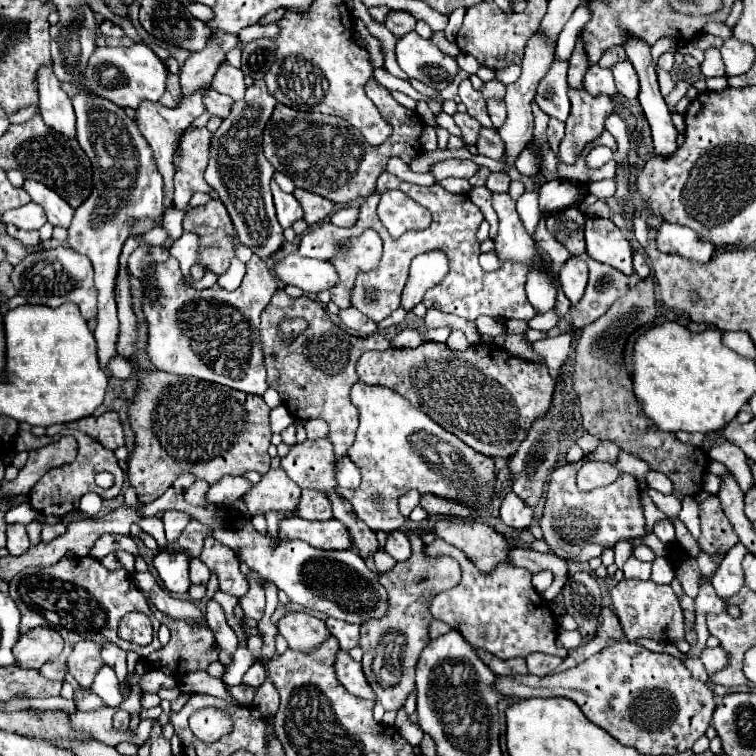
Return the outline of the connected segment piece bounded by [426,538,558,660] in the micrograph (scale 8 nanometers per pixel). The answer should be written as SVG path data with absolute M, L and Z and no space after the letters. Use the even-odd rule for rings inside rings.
M436 538L430 546L426 546L426 554L430 556L452 556L458 560L462 570L462 580L444 592L440 592L432 600L432 616L438 620L446 620L454 630L458 630L472 646L484 648L490 654L508 660L516 656L528 656L532 652L558 654L556 636L558 626L552 610L544 604L544 598L534 590L530 582L530 572L524 568L514 568L508 564L496 564L492 572L478 570L462 550L446 544Z

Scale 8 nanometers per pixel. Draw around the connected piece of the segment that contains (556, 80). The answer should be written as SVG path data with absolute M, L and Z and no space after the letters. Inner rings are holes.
M552 62L550 72L540 80L536 92L536 104L550 116L558 120L566 120L570 114L570 100L568 100L568 82L566 82L566 62Z

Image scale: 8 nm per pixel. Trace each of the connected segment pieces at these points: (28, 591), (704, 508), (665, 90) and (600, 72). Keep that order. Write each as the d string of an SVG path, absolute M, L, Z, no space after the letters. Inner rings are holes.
M74 556L74 558L62 558L48 568L26 568L10 580L10 598L20 608L20 614L22 614L20 632L22 634L38 626L48 626L48 628L58 630L66 642L64 652L62 652L62 662L46 664L42 668L42 674L48 676L48 680L64 680L64 676L68 674L66 660L74 644L80 640L92 640L96 644L104 644L110 640L124 650L134 650L136 646L134 642L122 640L118 636L118 624L130 612L142 612L152 620L154 640L148 644L148 650L152 654L154 650L160 648L160 642L156 636L160 622L152 616L146 604L146 598L134 586L130 574L126 570L108 572L102 566L102 562L96 558Z
M716 494L700 502L700 526L702 526L702 536L698 544L706 552L726 554L738 542L738 536L732 524L726 520Z
M658 68L658 84L660 84L662 96L668 96L668 94L672 92L672 88L676 86L676 82L674 82L672 76L670 76L670 72L666 72L666 70L662 70L662 68Z
M594 64L594 66L588 68L588 72L586 72L586 76L584 76L584 88L586 88L592 96L598 96L598 94L614 96L614 94L616 94L612 72L606 70L606 68L600 68L598 64Z

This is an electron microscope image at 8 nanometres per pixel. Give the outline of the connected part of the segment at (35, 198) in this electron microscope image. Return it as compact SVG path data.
M24 180L22 188L30 194L32 202L40 204L46 210L48 222L52 222L54 226L64 226L64 228L70 226L74 210L54 190L50 190L48 186L44 186L36 180Z

